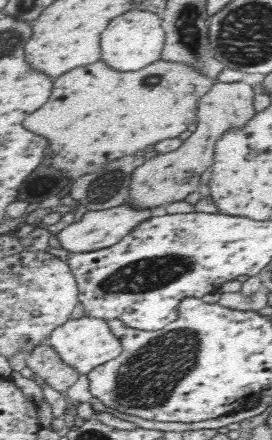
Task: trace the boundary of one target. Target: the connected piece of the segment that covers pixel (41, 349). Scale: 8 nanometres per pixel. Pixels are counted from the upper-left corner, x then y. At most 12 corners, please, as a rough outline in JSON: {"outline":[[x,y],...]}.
{"outline":[[47,342],[26,354],[25,367],[63,394],[78,381]]}

